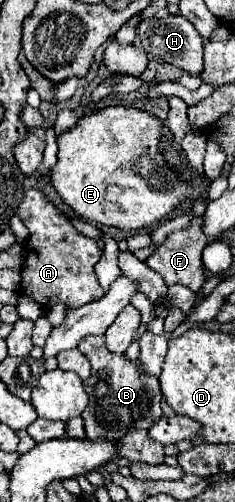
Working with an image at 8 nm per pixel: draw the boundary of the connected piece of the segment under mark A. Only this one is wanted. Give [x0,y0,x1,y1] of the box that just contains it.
[17,190,103,308]

